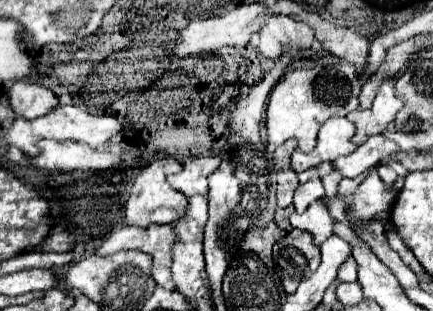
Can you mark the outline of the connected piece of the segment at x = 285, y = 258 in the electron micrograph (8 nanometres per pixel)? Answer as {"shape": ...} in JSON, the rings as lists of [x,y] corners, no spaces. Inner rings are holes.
{"shape":[[[292,229],[274,245],[274,267],[286,293],[294,293],[298,283],[310,277],[320,263],[320,247],[314,245],[310,233]]]}

